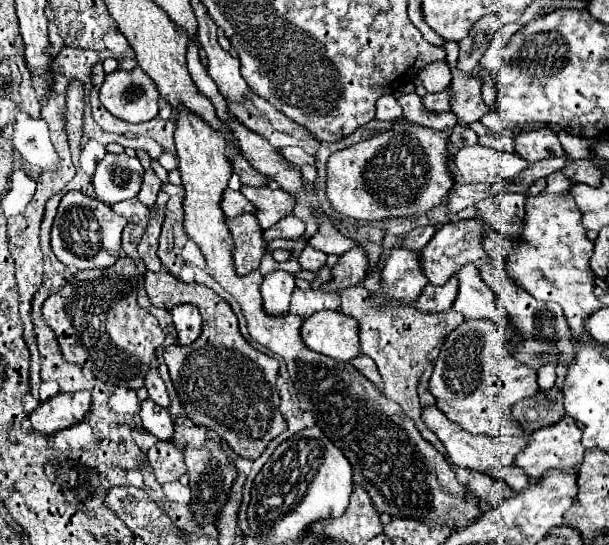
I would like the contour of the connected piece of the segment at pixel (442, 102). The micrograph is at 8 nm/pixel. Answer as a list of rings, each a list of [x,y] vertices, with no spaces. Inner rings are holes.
[[[443,90],[443,92],[427,92],[423,96],[423,106],[427,112],[433,112],[433,114],[439,114],[439,112],[449,112],[451,106],[449,106],[449,90]]]

